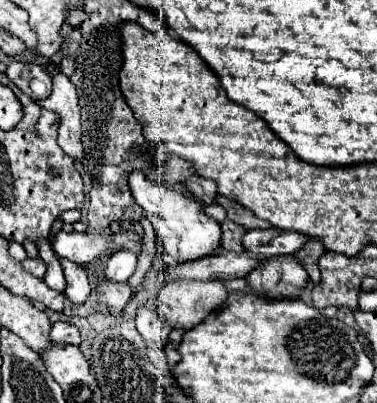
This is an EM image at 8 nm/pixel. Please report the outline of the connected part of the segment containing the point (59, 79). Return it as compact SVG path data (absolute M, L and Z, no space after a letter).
M53 71L53 91L47 99L41 101L45 109L53 109L61 115L59 127L59 145L61 149L75 161L77 167L83 167L85 147L81 145L83 137L83 123L81 123L81 107L79 107L79 93L75 85L63 73Z

